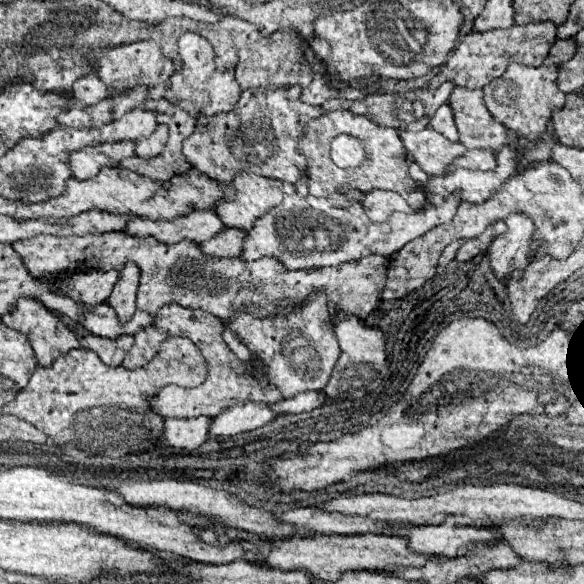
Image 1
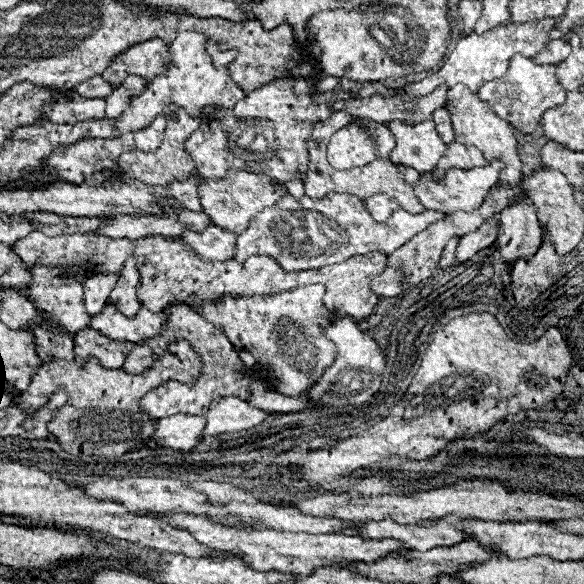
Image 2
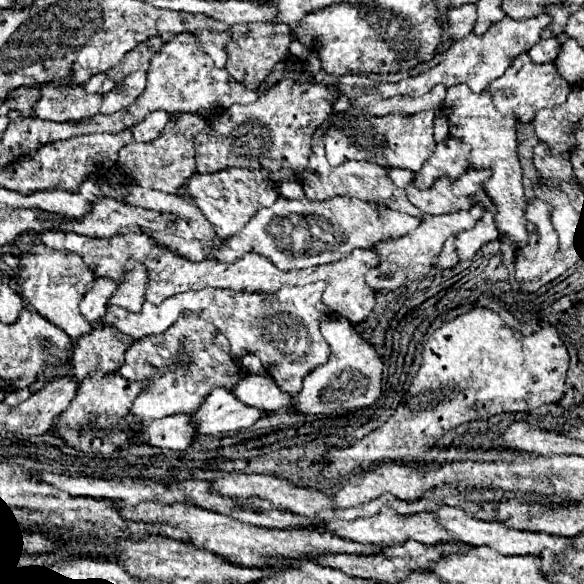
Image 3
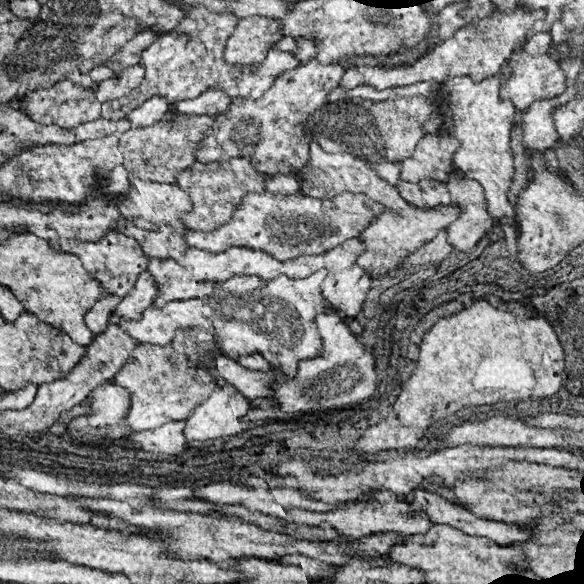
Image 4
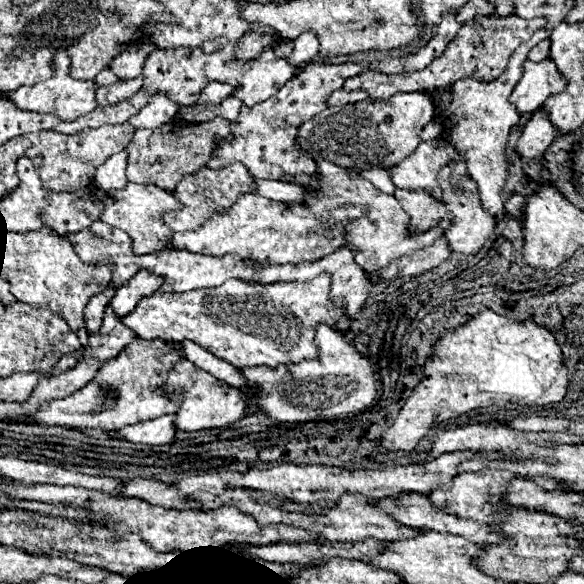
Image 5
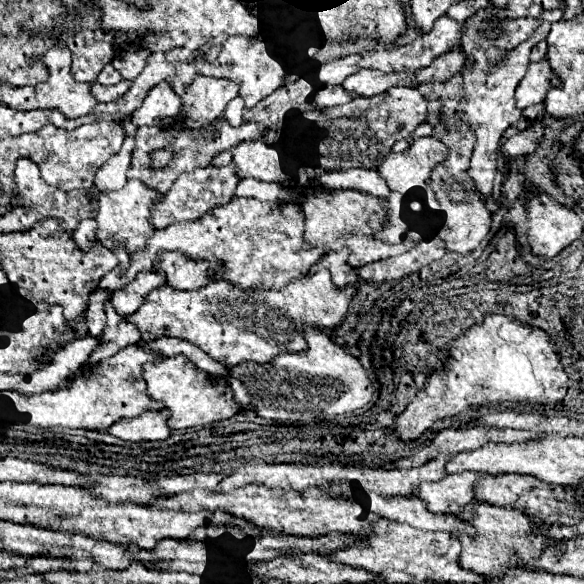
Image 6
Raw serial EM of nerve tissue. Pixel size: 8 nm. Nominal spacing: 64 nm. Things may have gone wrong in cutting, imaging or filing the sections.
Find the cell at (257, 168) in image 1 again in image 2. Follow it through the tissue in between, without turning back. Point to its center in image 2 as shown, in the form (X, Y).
(268, 134)

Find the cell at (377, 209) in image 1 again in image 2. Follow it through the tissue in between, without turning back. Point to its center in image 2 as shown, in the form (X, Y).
(380, 207)

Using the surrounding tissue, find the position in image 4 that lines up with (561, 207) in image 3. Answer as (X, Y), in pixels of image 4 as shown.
(558, 200)

